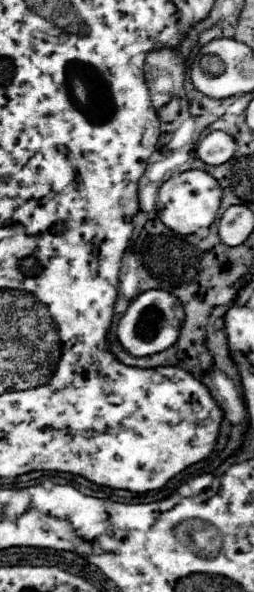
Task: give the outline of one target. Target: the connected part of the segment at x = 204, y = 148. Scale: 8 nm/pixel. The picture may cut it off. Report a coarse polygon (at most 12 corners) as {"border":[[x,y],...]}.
{"border":[[212,131],[196,153],[206,165],[222,165],[236,143],[224,131]]}

